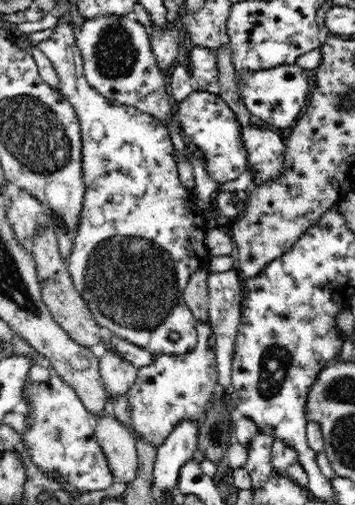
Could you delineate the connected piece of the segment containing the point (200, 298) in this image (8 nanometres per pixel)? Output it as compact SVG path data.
M201 269L190 275L185 287L184 300L198 322L209 322L208 271Z

